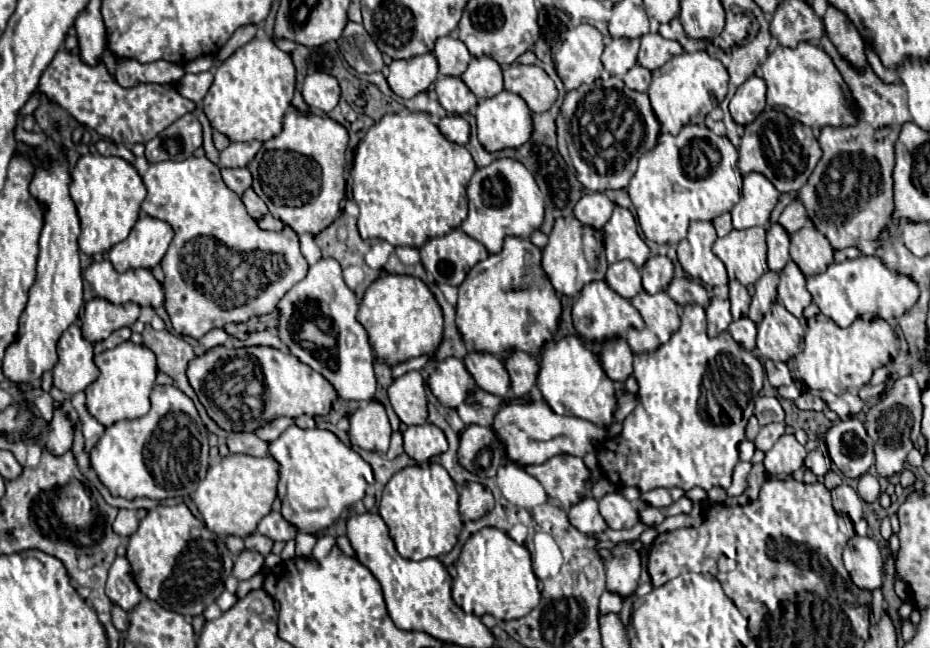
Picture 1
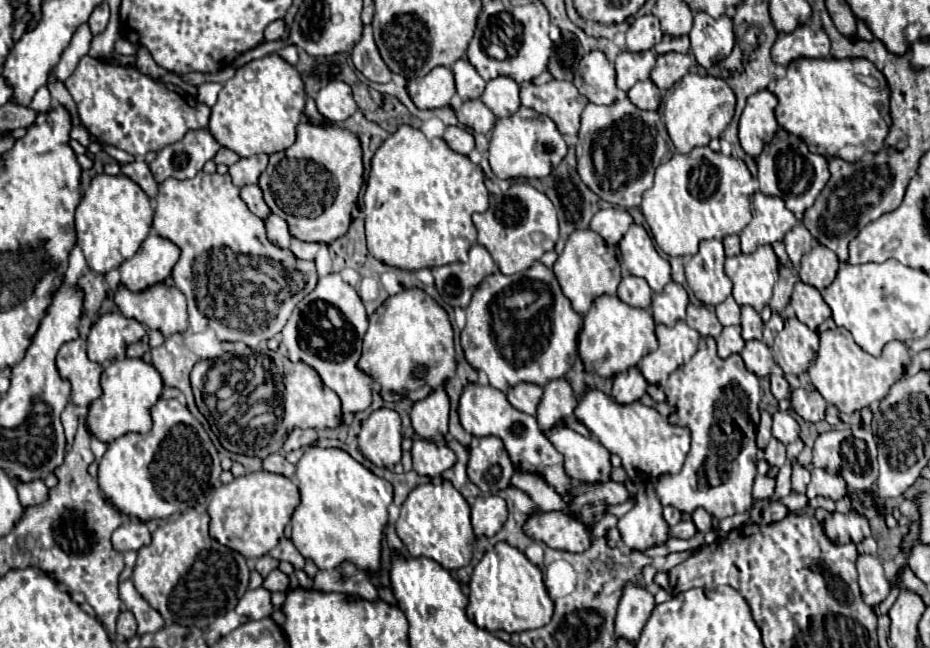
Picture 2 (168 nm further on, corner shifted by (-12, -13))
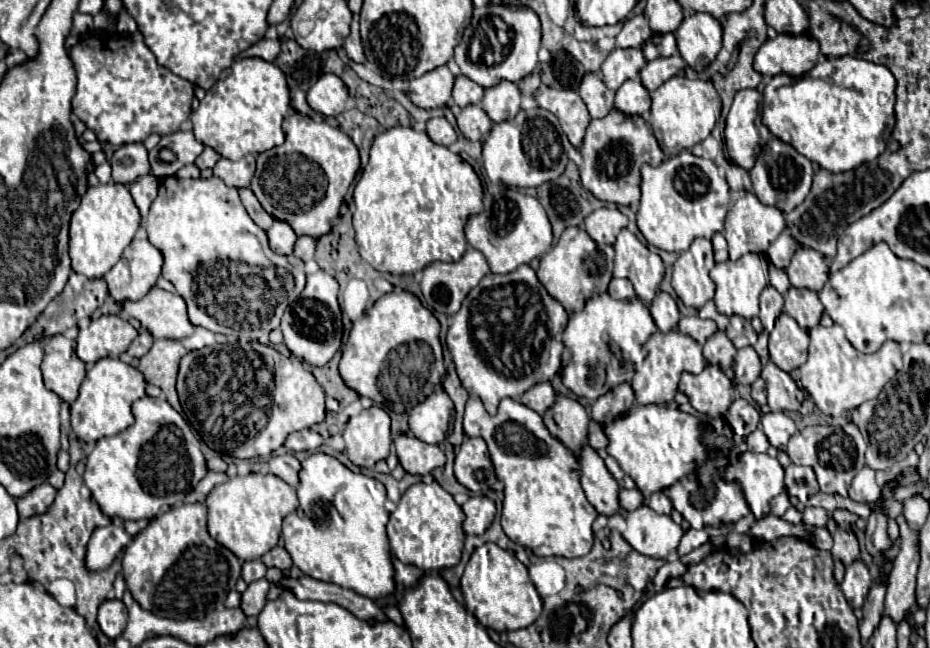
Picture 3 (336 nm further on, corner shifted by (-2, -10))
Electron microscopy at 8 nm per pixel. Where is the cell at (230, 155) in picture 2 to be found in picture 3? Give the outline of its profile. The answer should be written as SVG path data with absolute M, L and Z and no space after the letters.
M205 148L199 156L197 156L197 160L195 160L195 166L199 168L199 170L205 170L205 168L213 168L215 166L215 162L219 160L221 156L213 150L213 148Z

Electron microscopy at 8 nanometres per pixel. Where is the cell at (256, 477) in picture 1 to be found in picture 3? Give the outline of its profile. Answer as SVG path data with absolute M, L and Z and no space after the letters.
M267 474L235 476L207 496L209 508L209 534L229 548L239 560L257 560L277 546L281 534L281 522L287 514L297 510L297 494L281 478Z

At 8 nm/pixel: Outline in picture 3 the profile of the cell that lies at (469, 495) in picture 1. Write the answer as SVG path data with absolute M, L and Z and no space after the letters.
M471 496L465 504L463 504L463 512L465 512L465 522L463 522L463 530L465 534L477 534L481 536L493 522L495 518L495 502L487 496Z

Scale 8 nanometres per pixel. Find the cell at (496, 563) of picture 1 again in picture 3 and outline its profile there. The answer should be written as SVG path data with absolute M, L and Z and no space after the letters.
M491 542L477 548L469 558L461 578L461 592L467 612L471 612L485 628L493 628L497 632L527 628L541 614L541 598L527 574L527 568L515 558L513 552Z

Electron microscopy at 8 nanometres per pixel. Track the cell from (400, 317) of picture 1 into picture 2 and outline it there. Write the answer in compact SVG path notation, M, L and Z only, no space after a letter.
M403 289L401 293L391 295L369 317L369 329L363 337L363 357L359 359L359 369L371 373L371 377L381 383L383 391L401 393L411 401L427 397L437 385L455 375L455 349L449 315L423 289Z

